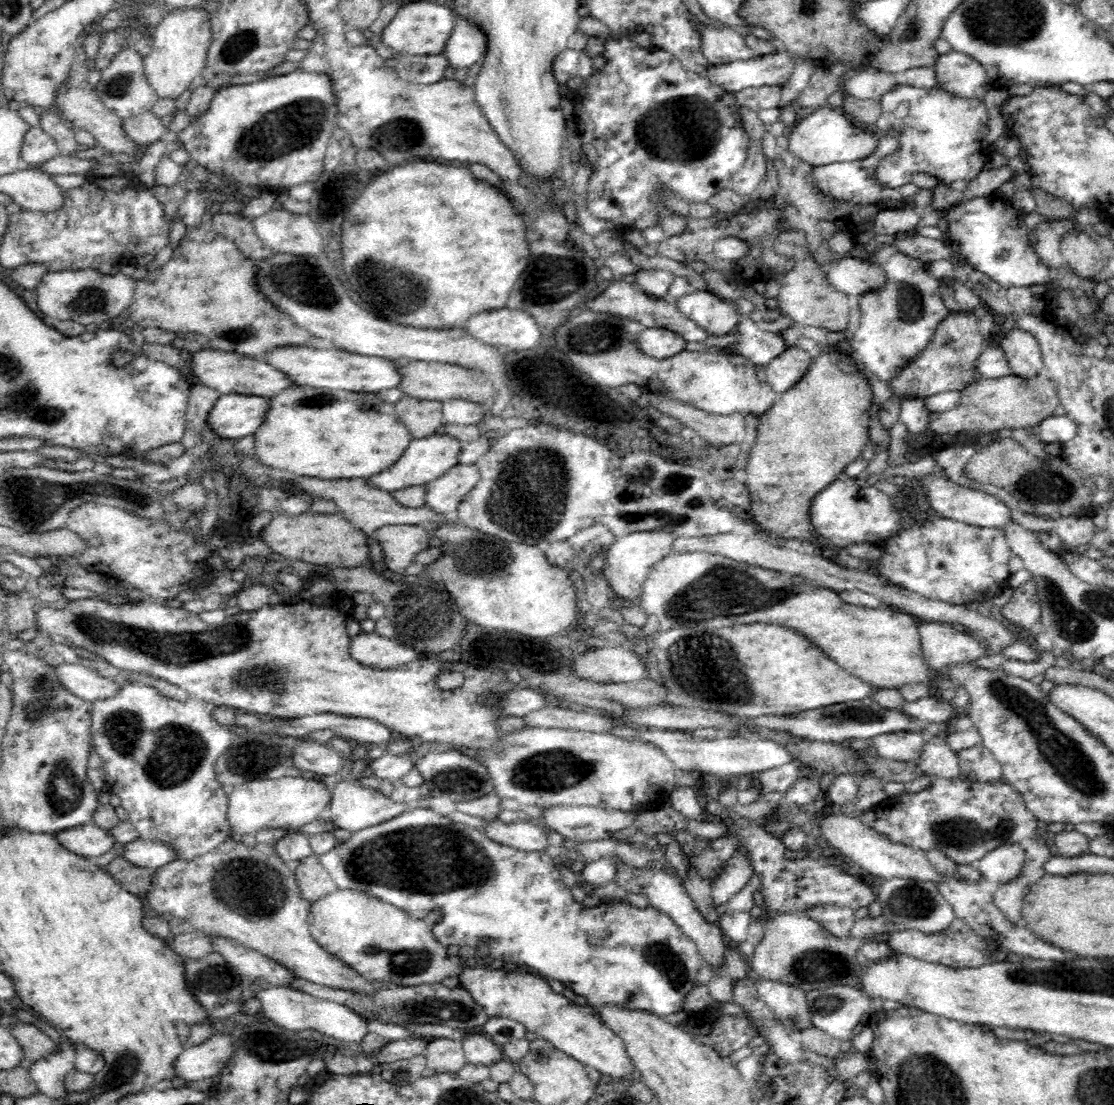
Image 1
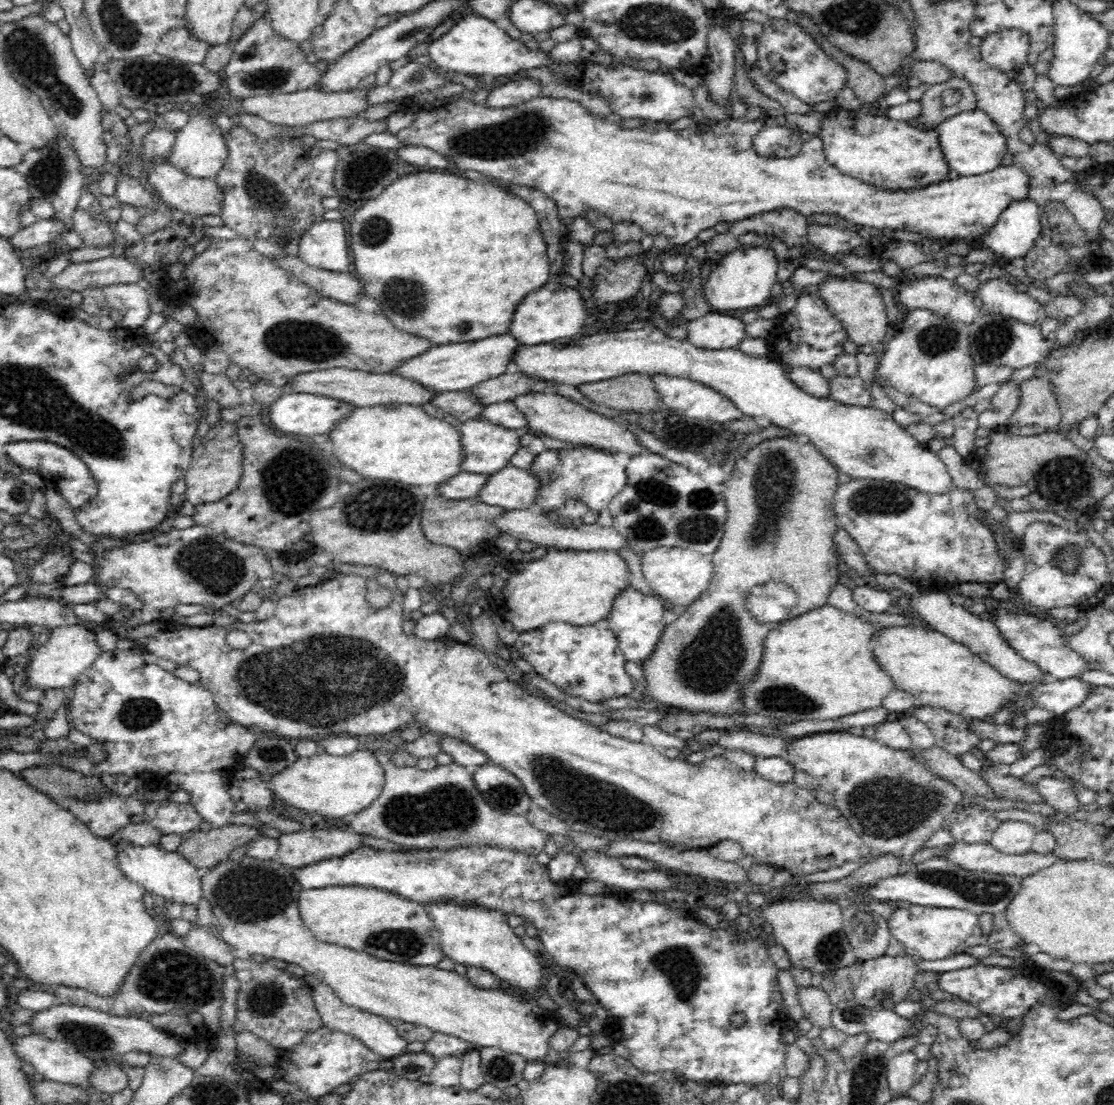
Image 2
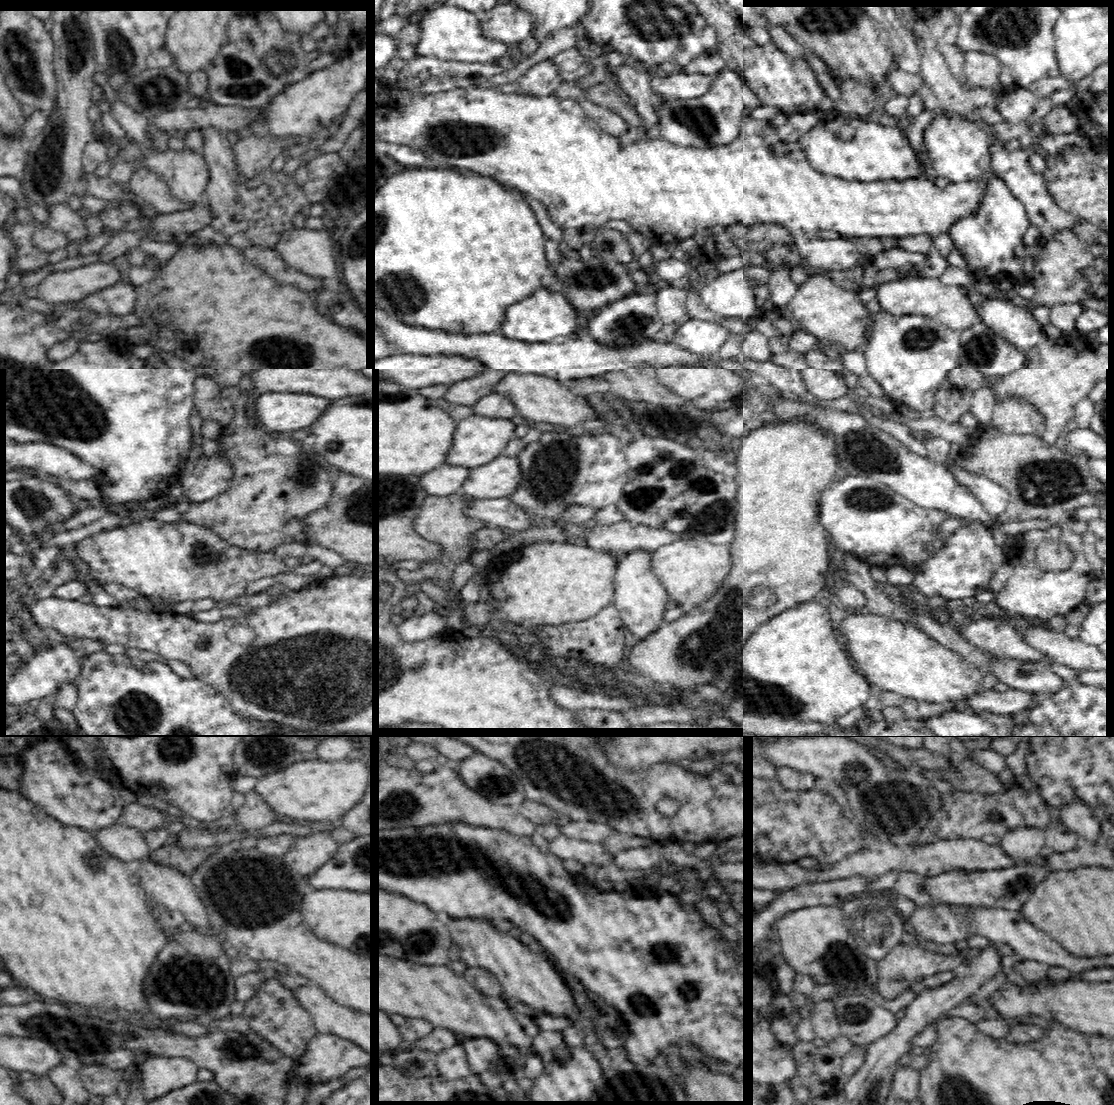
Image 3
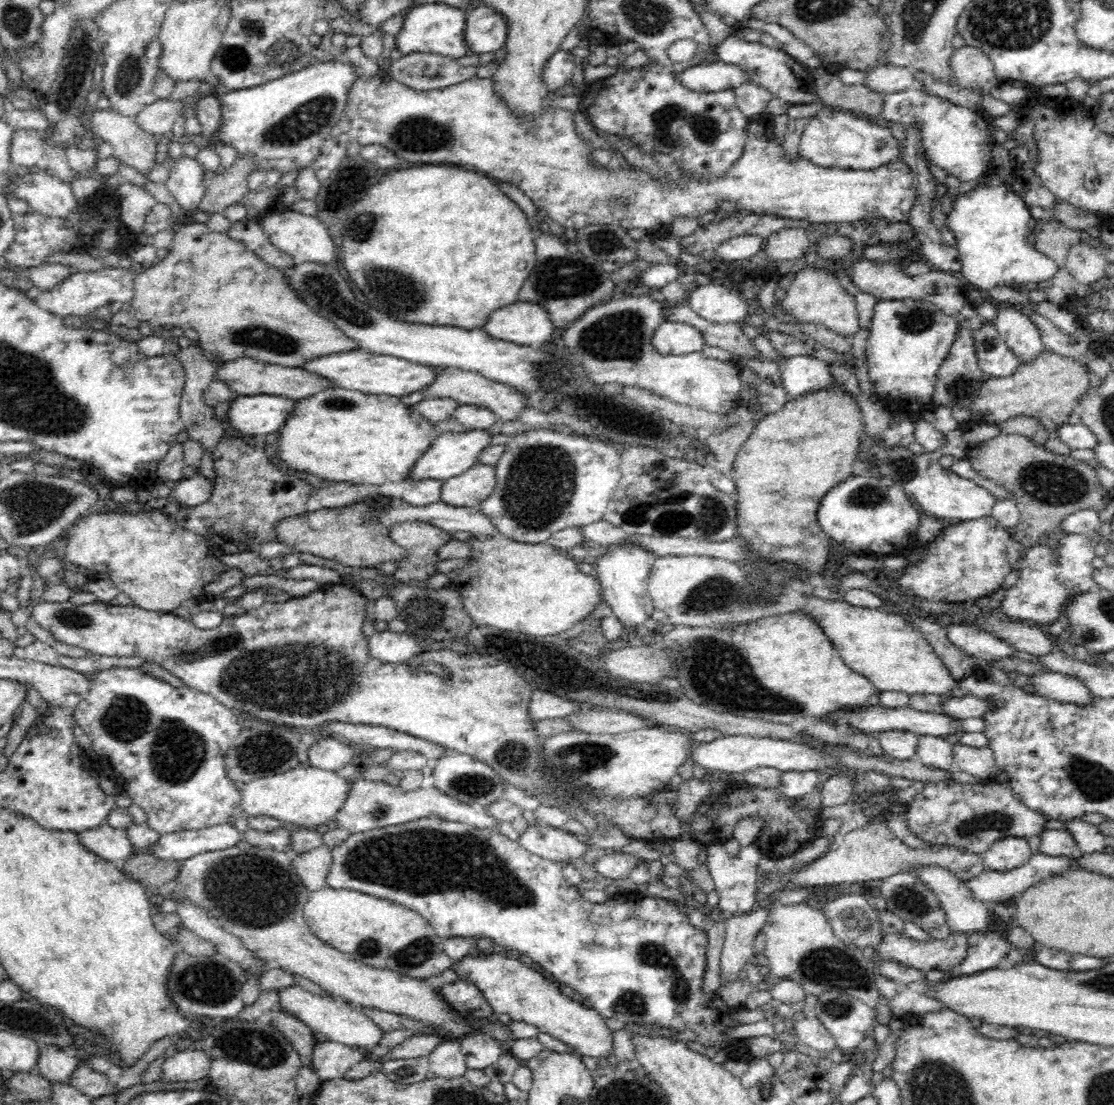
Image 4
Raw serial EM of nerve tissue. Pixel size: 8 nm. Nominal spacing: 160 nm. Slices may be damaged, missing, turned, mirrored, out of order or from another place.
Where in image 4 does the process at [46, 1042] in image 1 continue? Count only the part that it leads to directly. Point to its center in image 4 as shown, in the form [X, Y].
[57, 1066]

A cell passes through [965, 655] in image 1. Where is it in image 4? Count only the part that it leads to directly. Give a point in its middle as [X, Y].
[970, 639]

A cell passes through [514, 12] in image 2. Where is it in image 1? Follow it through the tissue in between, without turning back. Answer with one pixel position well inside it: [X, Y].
[467, 45]

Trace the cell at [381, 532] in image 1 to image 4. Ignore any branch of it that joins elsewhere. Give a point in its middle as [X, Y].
[421, 541]

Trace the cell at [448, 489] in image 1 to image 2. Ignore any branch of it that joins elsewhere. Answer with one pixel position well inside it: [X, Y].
[513, 489]

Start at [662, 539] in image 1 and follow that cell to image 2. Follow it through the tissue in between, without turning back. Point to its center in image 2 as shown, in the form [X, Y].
[637, 620]

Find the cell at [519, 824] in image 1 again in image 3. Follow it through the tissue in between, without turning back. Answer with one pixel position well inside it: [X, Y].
[590, 854]

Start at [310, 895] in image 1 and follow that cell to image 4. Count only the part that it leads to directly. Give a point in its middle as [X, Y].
[312, 866]

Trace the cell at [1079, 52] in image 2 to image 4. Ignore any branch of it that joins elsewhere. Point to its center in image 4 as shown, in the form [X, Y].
[1099, 28]

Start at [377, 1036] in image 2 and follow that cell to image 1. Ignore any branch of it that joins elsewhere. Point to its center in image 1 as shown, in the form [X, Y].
[296, 1011]

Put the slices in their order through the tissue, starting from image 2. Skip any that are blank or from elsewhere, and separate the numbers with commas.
2, 3, 4, 1

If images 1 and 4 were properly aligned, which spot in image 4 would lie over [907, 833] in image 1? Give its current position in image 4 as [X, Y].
[907, 833]

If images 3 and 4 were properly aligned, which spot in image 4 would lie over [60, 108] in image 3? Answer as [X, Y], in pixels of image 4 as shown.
[66, 98]

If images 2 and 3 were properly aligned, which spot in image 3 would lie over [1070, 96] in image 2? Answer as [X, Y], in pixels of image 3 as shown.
[1063, 103]

